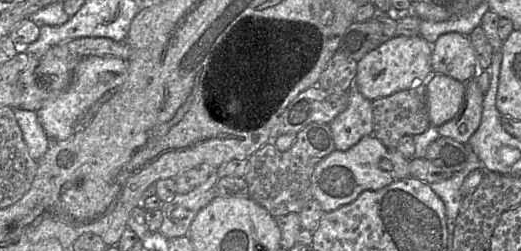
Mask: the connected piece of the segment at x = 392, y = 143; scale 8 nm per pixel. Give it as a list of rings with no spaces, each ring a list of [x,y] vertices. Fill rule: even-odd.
[[[426,82],[400,90],[387,97],[372,101],[373,130],[372,135],[380,140],[386,148],[395,148],[403,136],[414,136],[426,131],[430,124],[427,107]]]

